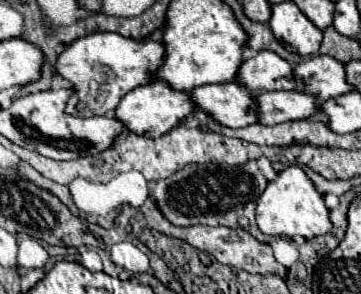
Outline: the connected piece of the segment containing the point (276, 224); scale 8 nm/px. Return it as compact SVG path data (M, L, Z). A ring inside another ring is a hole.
M299 166L285 168L273 182L267 184L265 192L257 202L257 224L263 234L289 236L289 238L295 234L303 238L315 238L319 234L331 232L333 226L323 196L317 192L309 176Z

